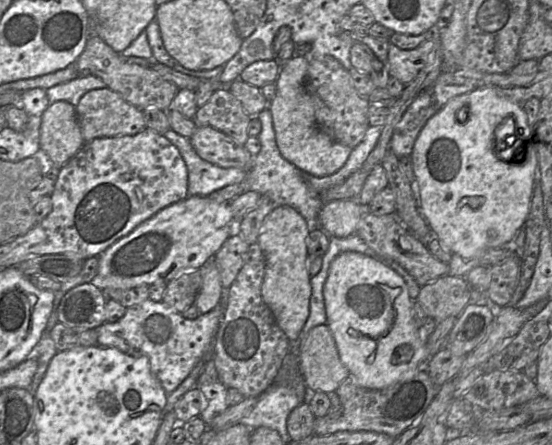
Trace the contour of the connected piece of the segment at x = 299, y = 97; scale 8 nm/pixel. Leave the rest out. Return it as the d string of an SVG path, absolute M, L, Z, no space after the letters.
M305 57L290 58L281 65L275 82L276 94L268 108L281 155L303 172L325 177L334 174L345 164L352 148L334 141L317 126L314 104L305 89L308 67L309 61Z

